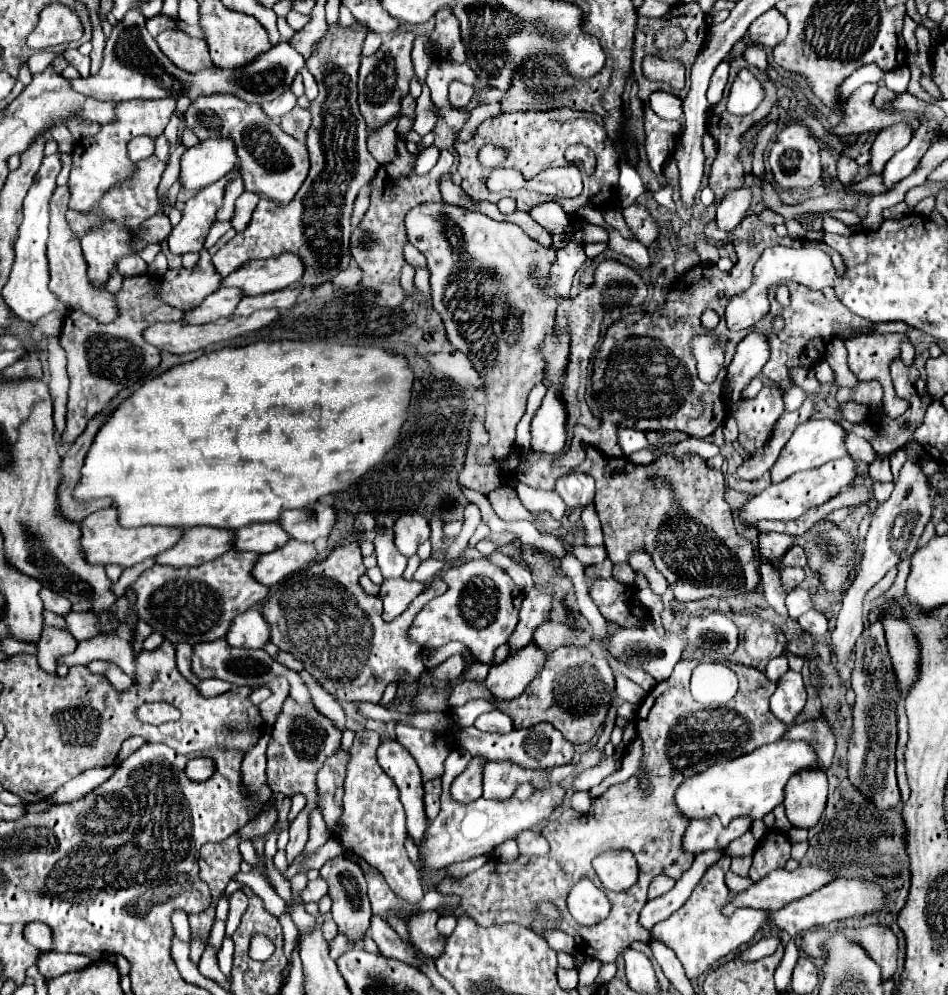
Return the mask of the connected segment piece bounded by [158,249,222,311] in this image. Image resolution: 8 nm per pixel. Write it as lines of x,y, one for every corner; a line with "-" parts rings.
206,249
200,251
200,261
194,269
170,269
160,279
158,299
164,303
190,311
202,303
202,299
220,289
220,273
212,265
212,257

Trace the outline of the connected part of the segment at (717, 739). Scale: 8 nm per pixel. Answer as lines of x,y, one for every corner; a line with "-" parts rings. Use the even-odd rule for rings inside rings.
682,659
674,667
670,679
658,683
636,711
636,733
644,745
644,763
648,769
648,789
638,789
638,780
632,777
626,783
610,787
586,813
562,813
550,817
542,829
542,835
550,843
550,853
544,857
518,857
512,863
502,863
490,859
482,869
468,873
466,877
444,877
436,891
442,895
458,895
460,905
450,909
438,909
440,915
470,915
478,925
492,927
502,923
520,923
534,929
532,915
536,913
536,901
552,901
562,911
562,921
550,925
550,929
560,929
576,939
578,953
610,963
618,955
628,951
632,941
650,941
650,931
638,923
640,909
646,903
648,885
656,875
668,875
672,879
682,877
690,869
694,857
682,853
682,835
688,827
688,819
678,813
674,803
674,791
690,773
704,771
722,757
738,757
750,753
762,745
778,741
788,727
774,719
770,713
770,697
776,683
768,681
758,669
732,663
732,671
738,675
740,687
730,707
724,709
702,709
690,693
692,659
-
628,849
640,869
638,883
628,891
614,893
606,891
592,869
592,859
604,851
-
582,877
588,877
598,885
612,901
610,917
594,927
584,927
574,921
568,913
566,897

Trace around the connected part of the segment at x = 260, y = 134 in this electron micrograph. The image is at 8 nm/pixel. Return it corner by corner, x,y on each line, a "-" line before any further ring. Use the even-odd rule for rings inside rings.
230,95
198,97
188,107
186,115
182,117
182,123
192,127
198,139
232,137
236,143
236,153
240,159
240,175
244,179
246,191
266,197
278,205
288,205
308,175
310,163
308,163
306,145
286,135
280,129
280,125
276,125
270,117
262,113
260,105
244,103
238,97
230,97

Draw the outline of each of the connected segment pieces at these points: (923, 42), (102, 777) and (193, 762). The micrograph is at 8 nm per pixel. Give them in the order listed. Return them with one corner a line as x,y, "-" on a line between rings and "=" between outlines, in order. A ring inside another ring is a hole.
921,25
917,27
915,34
918,41
918,51
929,51
932,46
930,31
=
94,767
94,769
82,771
80,775
76,775
68,783
64,783
60,789
56,789
56,793
46,801
48,803
66,803
66,801
80,799
86,793
90,793
92,789
96,789
98,785
102,785
106,779
110,779
112,773
114,773
114,767
=
194,757
186,765
186,775
194,781
206,781
214,775
214,761
210,761
210,757

